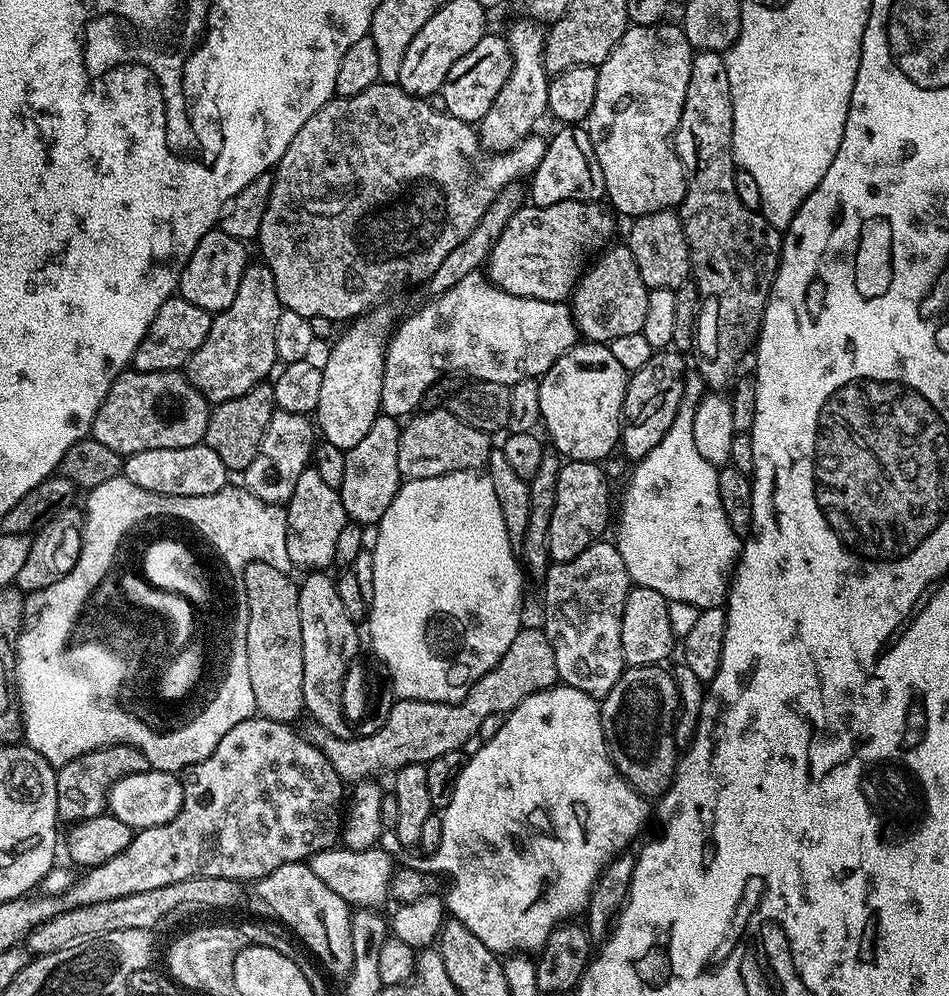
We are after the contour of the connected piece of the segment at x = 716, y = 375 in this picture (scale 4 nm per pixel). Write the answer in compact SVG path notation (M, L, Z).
M697 51L692 57L692 69L690 70L690 86L686 86L686 102L682 110L682 118L680 119L683 131L688 131L688 144L692 147L693 152L696 154L696 173L691 173L688 189L684 195L684 201L678 205L678 215L680 220L684 223L684 233L688 239L688 251L692 253L692 271L690 273L691 279L696 281L696 285L700 287L700 317L696 323L696 339L694 341L695 347L700 347L700 352L704 355L704 365L701 366L700 372L704 375L704 380L709 384L709 389L724 390L729 387L737 379L736 370L736 355L746 355L748 350L744 346L738 344L723 344L722 341L728 336L728 319L741 308L742 311L748 312L748 320L752 326L759 325L760 321L764 318L764 307L768 301L768 295L772 289L772 283L776 277L776 265L780 254L780 245L782 243L781 233L774 226L770 226L770 222L766 217L760 215L759 211L755 208L747 208L742 202L742 198L738 198L738 190L736 189L736 173L738 171L737 165L732 158L732 135L734 134L734 106L730 98L730 74L726 74L726 62L724 56L719 52L702 52Z

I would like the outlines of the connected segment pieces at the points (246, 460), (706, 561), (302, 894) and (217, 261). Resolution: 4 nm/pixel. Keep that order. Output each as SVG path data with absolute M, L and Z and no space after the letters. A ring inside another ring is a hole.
M268 382L256 384L246 394L230 398L209 411L203 443L208 444L210 450L218 454L218 458L222 458L229 473L243 473L244 469L250 466L250 462L254 462L254 458L260 455L260 443L276 411L278 409L272 384Z
M681 407L680 413L674 418L670 430L664 432L662 442L654 446L644 455L644 459L635 465L632 472L632 482L628 486L628 494L624 498L624 506L620 516L620 538L615 539L616 549L622 554L622 562L626 562L629 581L633 585L658 590L658 594L665 596L668 601L677 600L678 602L690 602L698 609L718 608L725 603L726 597L730 592L730 577L737 567L742 555L742 540L737 536L736 531L730 526L726 518L726 510L722 510L722 498L718 498L718 468L717 465L706 462L702 454L698 454L698 446L694 443L694 414L695 407Z
M307 863L278 866L278 870L259 881L258 888L269 910L296 931L295 939L301 945L304 943L321 965L328 964L329 973L337 972L343 978L351 973L355 958L352 949L353 913L347 902L334 894L334 890L330 890L330 886L326 886L326 882L322 882L322 878L318 878L318 874L314 874Z
M219 230L207 232L198 246L194 246L194 250L188 255L186 266L180 271L179 295L194 302L194 306L202 306L202 310L213 314L226 310L226 306L234 302L244 269L250 264L244 248L245 245L230 238L230 234Z

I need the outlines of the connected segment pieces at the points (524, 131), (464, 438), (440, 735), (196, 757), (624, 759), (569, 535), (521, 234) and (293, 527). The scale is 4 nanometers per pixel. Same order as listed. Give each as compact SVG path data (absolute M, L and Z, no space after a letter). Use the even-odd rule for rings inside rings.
M539 27L516 28L507 33L506 39L512 48L512 74L506 86L498 90L498 98L494 98L492 109L484 115L478 124L478 140L489 149L489 153L506 153L516 148L523 140L533 135L536 120L545 119L548 111L548 81L544 71L544 37Z
M447 407L432 412L421 411L401 427L398 442L398 470L404 480L417 480L427 476L441 476L451 472L475 472L487 465L494 451L489 433L466 426Z
M524 626L514 642L510 642L510 650L506 650L495 668L474 682L466 698L459 704L397 699L382 730L372 736L357 735L347 740L325 735L322 747L326 758L345 782L363 781L374 774L370 772L376 772L379 768L399 770L408 764L426 766L442 754L461 751L465 747L463 744L479 733L482 722L486 722L490 714L504 716L513 712L523 700L530 698L530 694L543 692L545 688L555 688L559 680L556 649L549 633Z
M234 668L230 675L219 681L220 689L216 697L193 718L189 724L181 728L173 727L168 730L168 740L164 744L144 744L141 746L142 754L146 754L149 765L158 772L175 772L187 770L194 764L200 764L212 751L238 726L238 722L246 722L257 715L254 702L254 689L250 687L250 672ZM181 768L181 769L180 769Z
M659 664L625 667L600 704L608 752L619 772L645 798L663 797L676 775L678 763L676 718L680 710L680 690L675 675L666 669Z
M568 460L561 463L558 474L558 490L554 498L554 510L548 527L549 561L561 564L578 558L582 550L597 543L608 528L608 511L612 508L612 496L608 493L608 480L599 463L590 460Z
M567 200L558 202L554 206L542 206L541 208L521 206L508 219L502 234L492 247L492 254L486 261L492 270L490 278L493 283L499 285L500 288L505 288L507 292L515 296L529 296L535 300L567 301L573 295L583 275L586 266L584 256L594 252L603 253L613 243L611 240L612 235L616 232L615 219L617 220L617 217L603 203L586 200Z
M309 466L302 474L298 474L294 494L286 502L286 515L286 554L289 565L293 569L308 568L304 570L312 574L333 567L336 559L334 546L338 546L338 534L342 534L345 524L349 523L339 491L331 488L327 482L322 482L322 477L315 468Z

